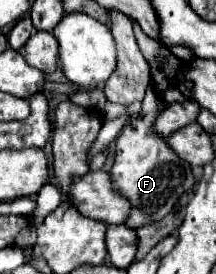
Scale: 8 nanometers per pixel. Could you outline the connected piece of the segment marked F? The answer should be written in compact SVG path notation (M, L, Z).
M149 87L143 99L141 113L137 117L131 117L129 123L123 127L121 135L117 137L117 153L111 177L113 187L117 187L117 191L131 201L131 215L125 225L133 229L161 221L165 215L173 211L179 197L191 191L195 185L191 165L185 163L181 157L177 157L177 153L167 145L165 137L153 131L153 123L157 121L159 113L161 111L157 107L157 95Z

